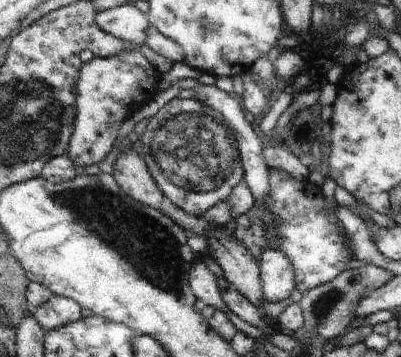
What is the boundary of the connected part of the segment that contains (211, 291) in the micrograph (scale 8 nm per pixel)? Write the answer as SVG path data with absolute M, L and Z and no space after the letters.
M205 262L196 263L192 267L190 285L202 306L218 307L220 311L224 311L226 315L233 317L233 313L224 301L223 291L220 291L217 277L208 269Z

